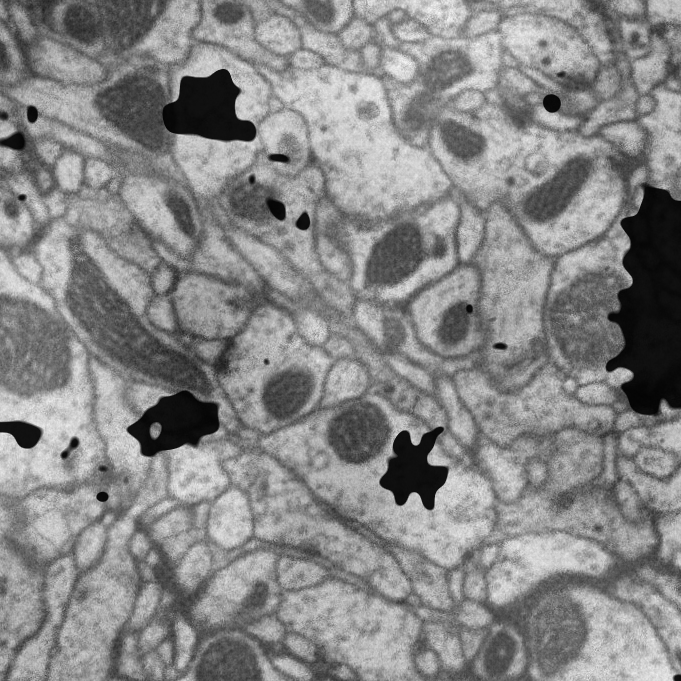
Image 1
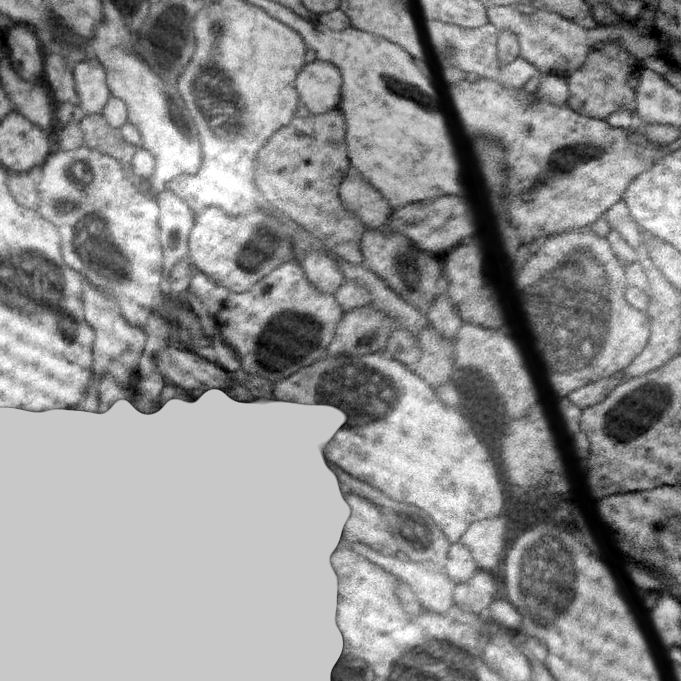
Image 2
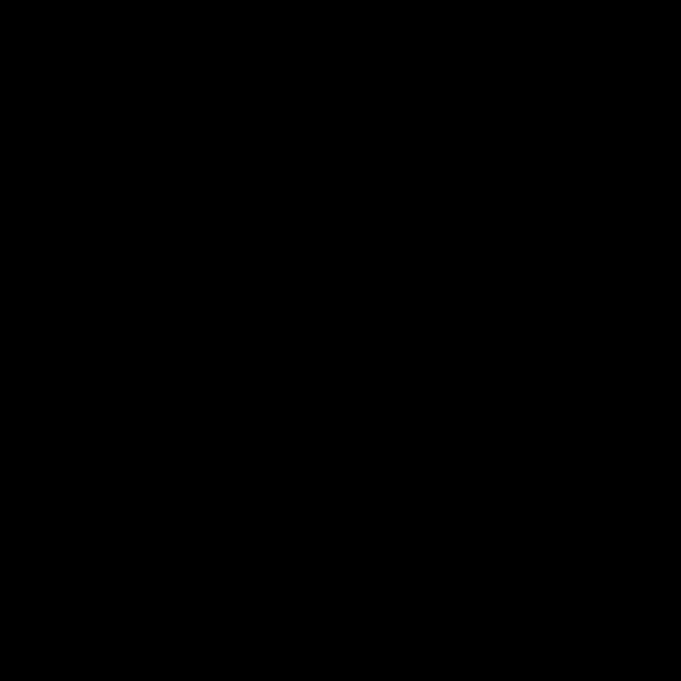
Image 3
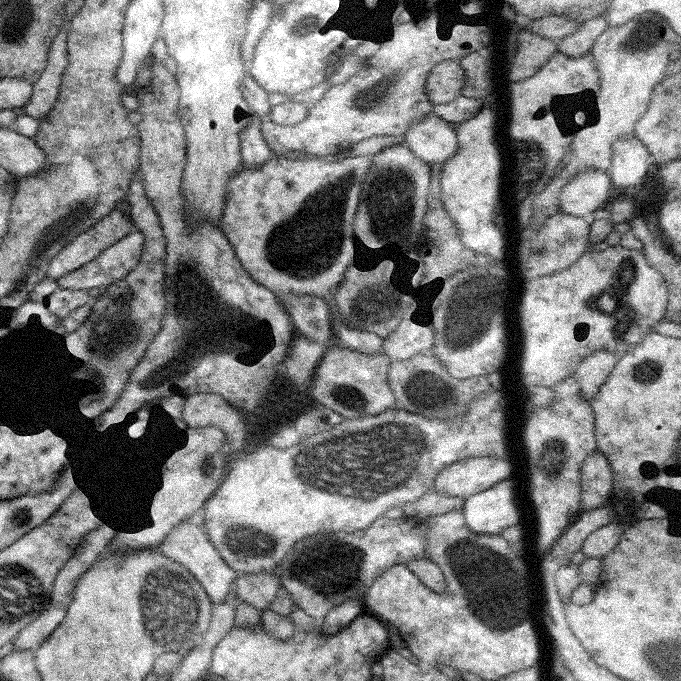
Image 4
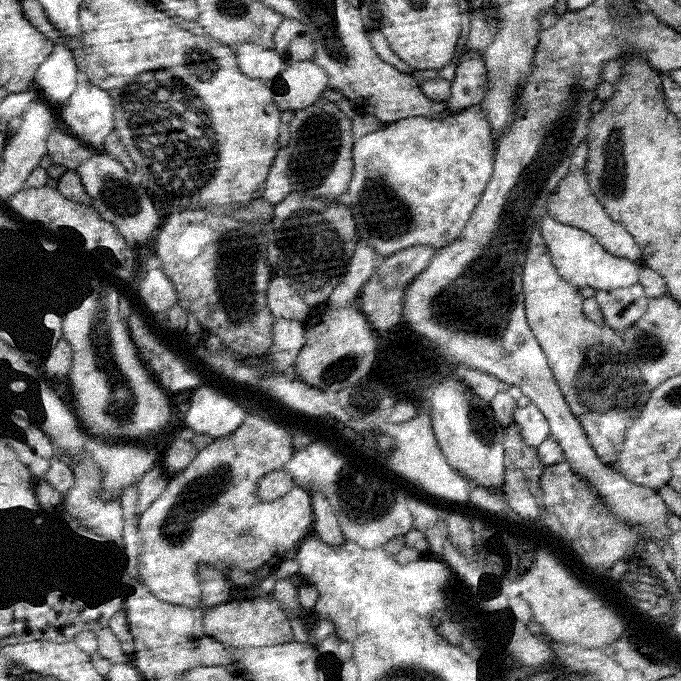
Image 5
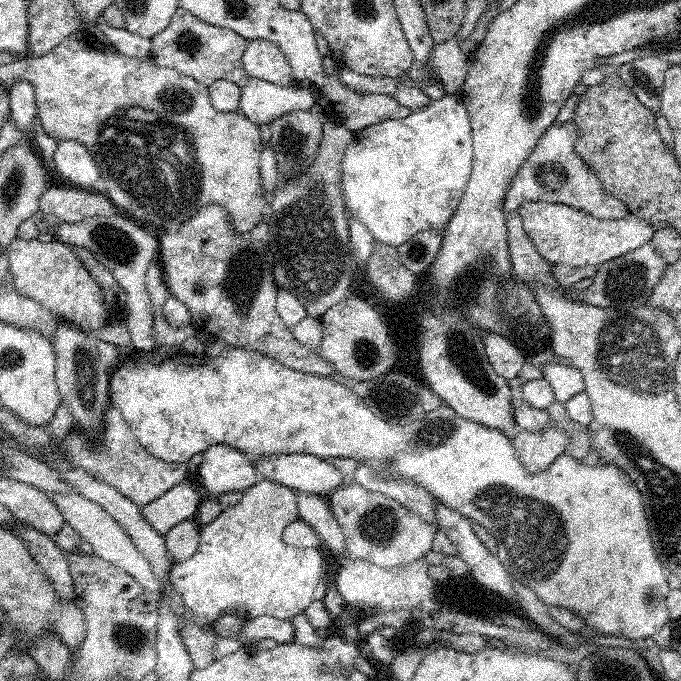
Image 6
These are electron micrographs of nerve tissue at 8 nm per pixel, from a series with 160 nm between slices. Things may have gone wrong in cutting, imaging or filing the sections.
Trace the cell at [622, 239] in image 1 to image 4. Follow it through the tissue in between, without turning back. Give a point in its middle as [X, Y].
[89, 368]

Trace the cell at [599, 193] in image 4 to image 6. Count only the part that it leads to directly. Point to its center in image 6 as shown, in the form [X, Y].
[73, 160]

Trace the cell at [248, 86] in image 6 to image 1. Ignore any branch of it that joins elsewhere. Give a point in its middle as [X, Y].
[286, 134]

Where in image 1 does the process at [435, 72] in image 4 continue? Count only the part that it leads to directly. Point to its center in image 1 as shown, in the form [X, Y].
[279, 34]

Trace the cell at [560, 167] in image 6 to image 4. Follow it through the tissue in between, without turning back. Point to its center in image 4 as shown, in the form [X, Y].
[110, 230]

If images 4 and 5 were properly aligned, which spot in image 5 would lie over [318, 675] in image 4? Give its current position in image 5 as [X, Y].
[352, 618]

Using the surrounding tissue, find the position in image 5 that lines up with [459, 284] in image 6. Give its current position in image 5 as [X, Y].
[462, 291]

